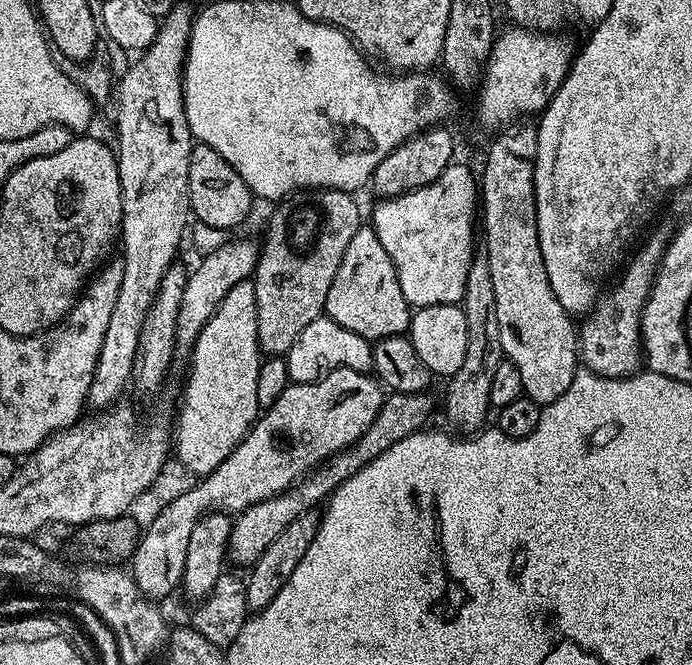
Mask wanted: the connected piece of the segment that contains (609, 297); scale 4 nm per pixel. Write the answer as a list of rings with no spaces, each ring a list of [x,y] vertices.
[[[656,232],[640,249],[635,249],[636,257],[632,261],[627,261],[623,269],[624,277],[613,286],[612,289],[605,291],[597,300],[595,308],[583,317],[584,321],[578,324],[578,356],[582,361],[583,367],[588,368],[595,376],[605,376],[606,378],[622,378],[623,376],[634,376],[642,368],[642,337],[640,335],[640,315],[644,309],[644,303],[648,300],[648,295],[652,289],[652,283],[656,281],[656,269],[660,259],[664,257],[666,247],[666,236]]]

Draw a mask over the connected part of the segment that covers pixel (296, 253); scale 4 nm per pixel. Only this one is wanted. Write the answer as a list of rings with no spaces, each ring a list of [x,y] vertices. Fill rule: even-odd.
[[[313,188],[293,192],[275,205],[276,213],[268,220],[264,244],[259,245],[260,259],[256,262],[252,280],[254,298],[258,302],[258,342],[265,357],[283,357],[298,341],[306,326],[325,315],[324,307],[326,294],[330,294],[330,282],[334,282],[334,274],[338,274],[338,266],[342,263],[342,254],[346,254],[346,245],[350,243],[350,238],[354,238],[356,231],[362,227],[356,198],[351,192]]]

